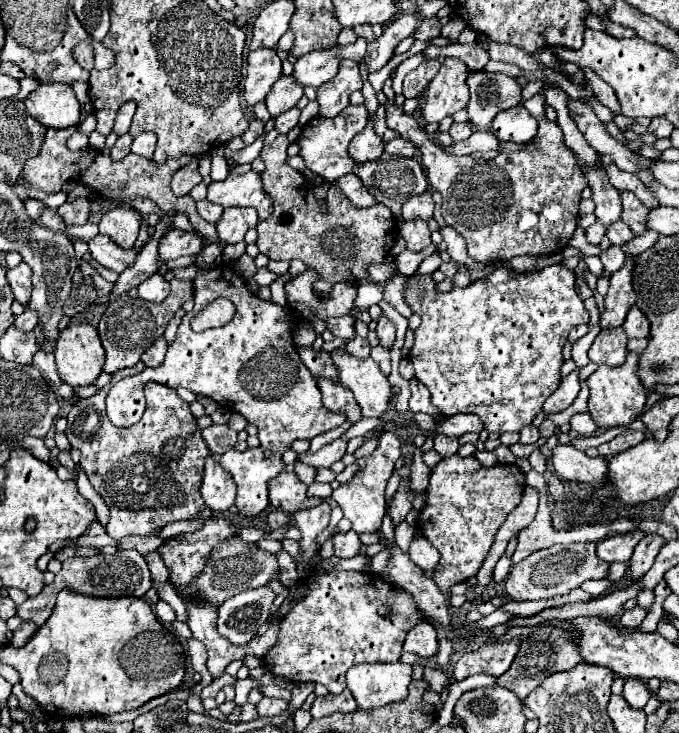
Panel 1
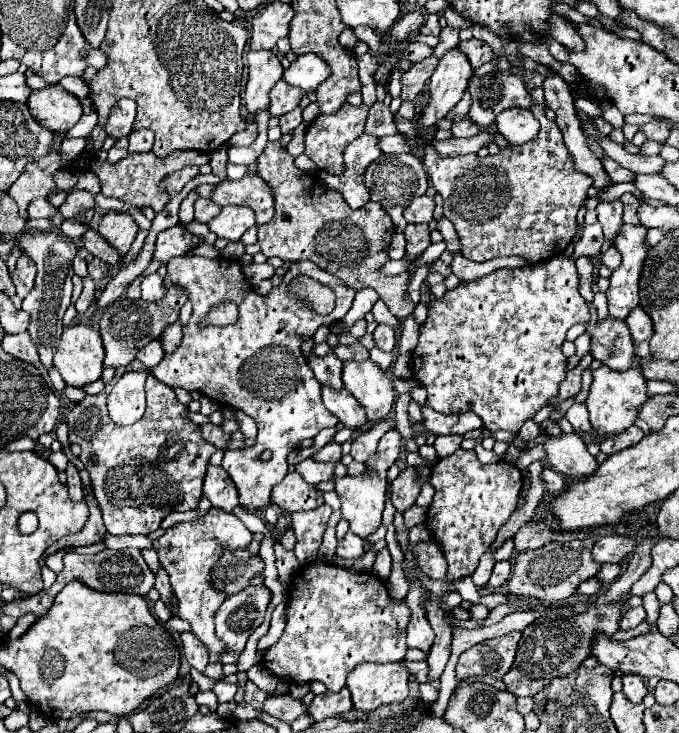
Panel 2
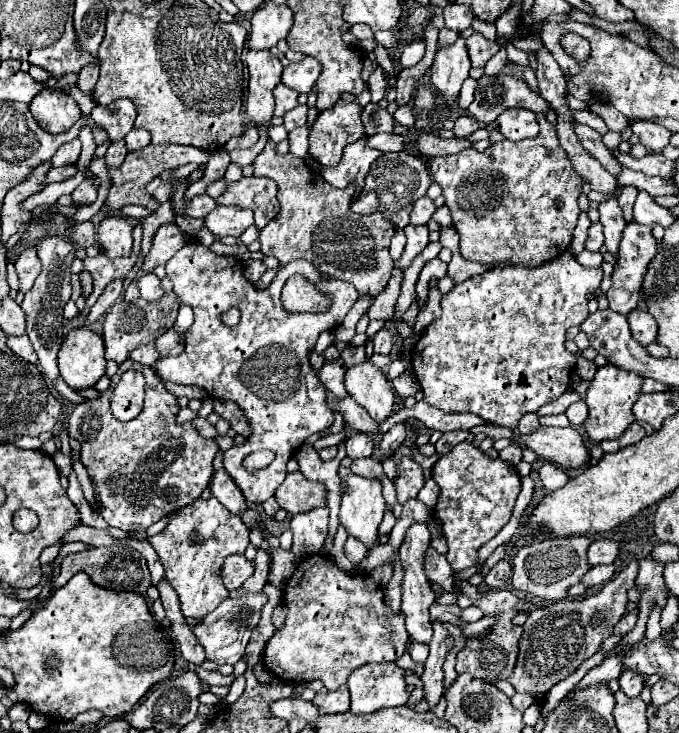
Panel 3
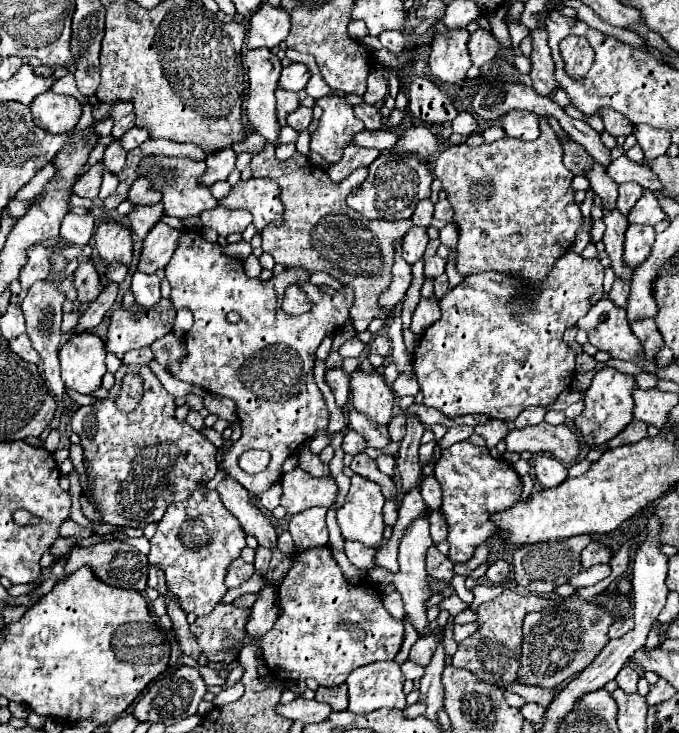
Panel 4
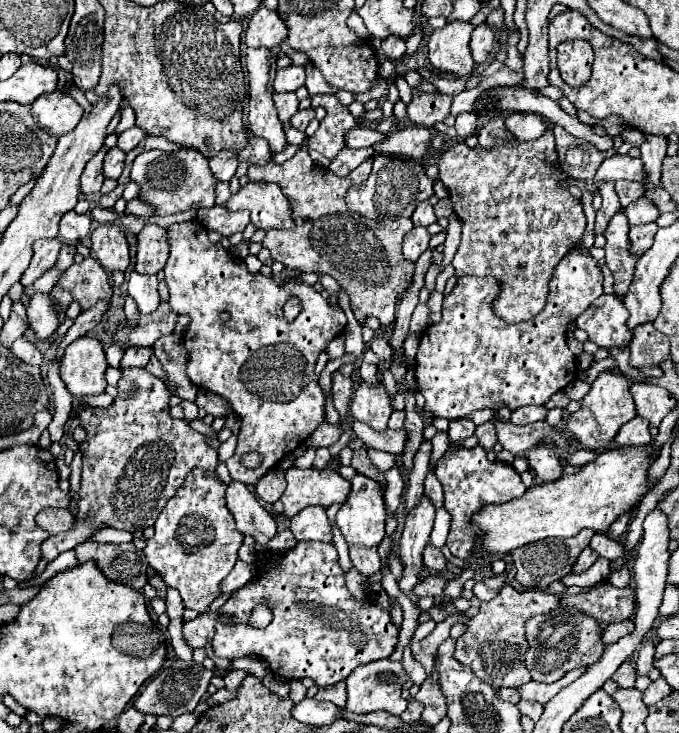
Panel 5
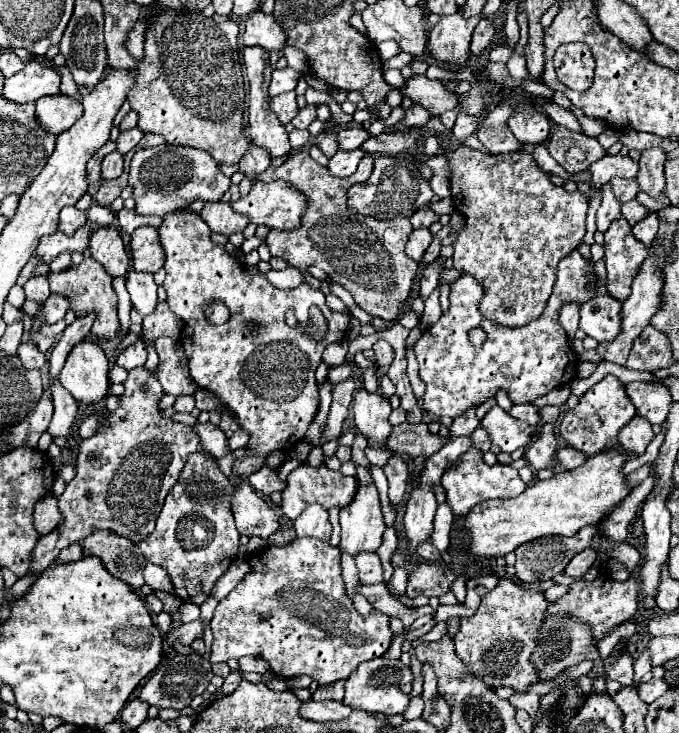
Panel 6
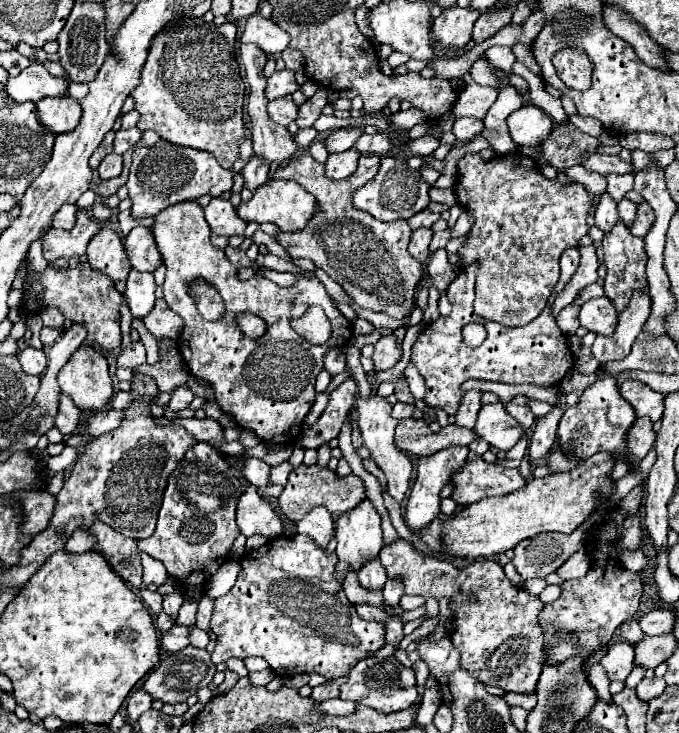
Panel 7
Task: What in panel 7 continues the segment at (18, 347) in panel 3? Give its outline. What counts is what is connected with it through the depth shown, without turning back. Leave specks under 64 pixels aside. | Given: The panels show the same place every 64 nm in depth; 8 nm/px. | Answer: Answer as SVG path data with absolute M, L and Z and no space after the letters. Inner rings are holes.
M26 346L20 356L18 356L20 364L22 364L22 370L30 376L40 376L46 368L46 352L44 350L36 350L36 348L30 348Z

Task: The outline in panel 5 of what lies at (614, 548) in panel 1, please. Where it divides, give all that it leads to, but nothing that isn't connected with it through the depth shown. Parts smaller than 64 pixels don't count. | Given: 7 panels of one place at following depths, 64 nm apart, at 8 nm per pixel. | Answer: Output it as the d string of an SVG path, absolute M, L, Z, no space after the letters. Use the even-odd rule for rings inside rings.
M584 548L576 560L576 566L572 568L572 574L580 574L580 572L588 570L596 562L596 558L598 558L598 552L594 552L592 548Z

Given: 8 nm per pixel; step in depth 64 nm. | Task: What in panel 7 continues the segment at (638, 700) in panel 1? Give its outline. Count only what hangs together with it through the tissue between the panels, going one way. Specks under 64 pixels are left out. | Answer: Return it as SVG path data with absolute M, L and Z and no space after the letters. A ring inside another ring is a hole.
M610 642L608 652L600 660L600 664L606 670L608 680L624 682L634 668L632 660L634 660L634 650L628 642Z

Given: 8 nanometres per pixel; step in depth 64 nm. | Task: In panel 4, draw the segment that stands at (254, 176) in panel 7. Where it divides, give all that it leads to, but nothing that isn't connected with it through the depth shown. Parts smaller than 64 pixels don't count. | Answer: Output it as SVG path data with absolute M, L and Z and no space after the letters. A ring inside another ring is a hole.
M252 134L252 136L248 136L244 142L242 142L242 148L244 148L244 152L250 152L250 154L258 154L260 150L264 150L264 146L266 146L266 140L260 136L260 134Z

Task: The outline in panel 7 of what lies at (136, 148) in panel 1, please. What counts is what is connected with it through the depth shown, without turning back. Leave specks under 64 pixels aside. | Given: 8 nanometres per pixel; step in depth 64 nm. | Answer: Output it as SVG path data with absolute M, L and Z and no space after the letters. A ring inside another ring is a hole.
M136 126L130 130L118 130L116 138L114 138L114 152L124 154L128 148L132 148L140 140L140 136L142 136L142 132Z

